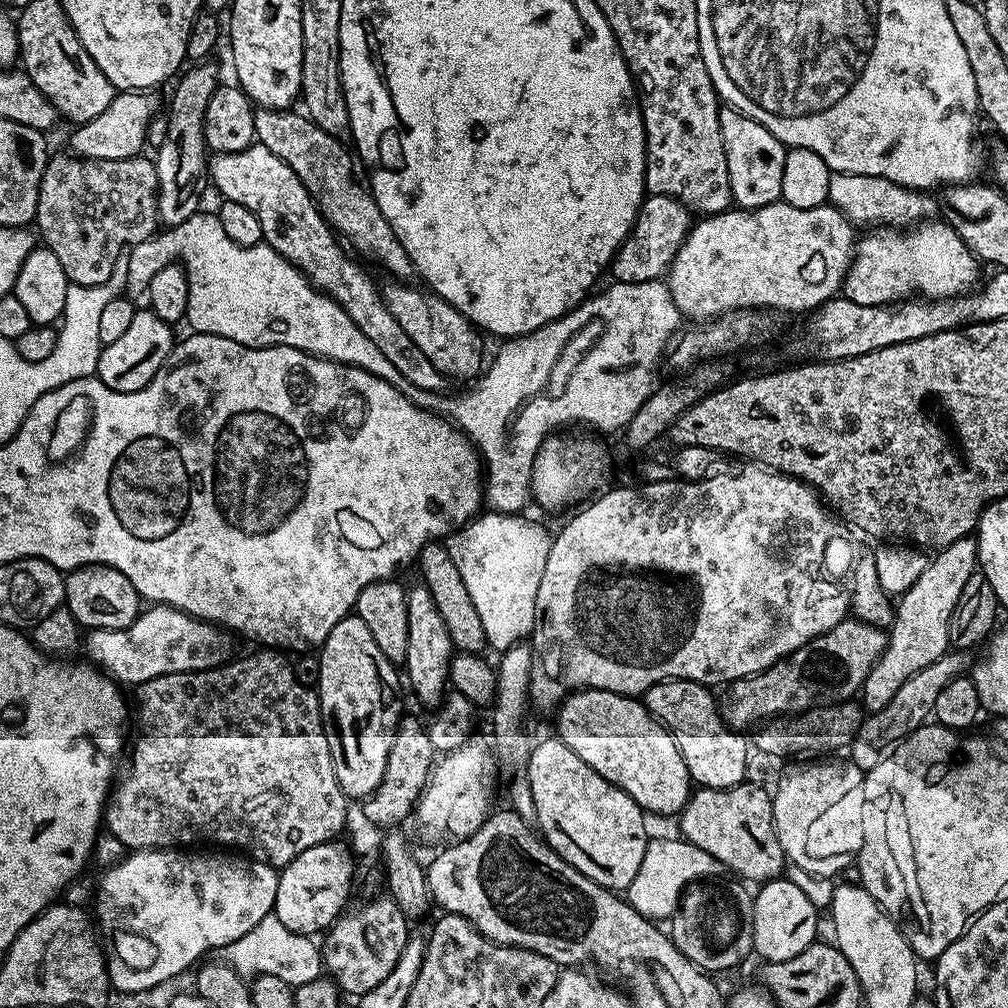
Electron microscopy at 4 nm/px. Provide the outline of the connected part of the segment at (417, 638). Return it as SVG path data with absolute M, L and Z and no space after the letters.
M423 586L407 589L406 622L410 624L410 639L406 641L406 658L402 665L406 680L412 683L412 692L424 704L436 706L443 701L449 687L448 663L454 655L450 631L438 614L438 607L431 598L430 590Z

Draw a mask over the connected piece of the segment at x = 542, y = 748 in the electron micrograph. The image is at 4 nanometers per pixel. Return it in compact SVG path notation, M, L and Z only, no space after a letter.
M558 738L533 743L527 770L530 794L534 794L535 823L544 843L595 884L609 890L628 889L650 839L644 825L644 809L637 806L630 794L590 770Z

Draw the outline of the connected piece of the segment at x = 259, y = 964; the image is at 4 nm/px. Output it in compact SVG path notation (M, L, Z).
M273 912L248 931L242 938L228 943L220 950L221 957L238 970L240 976L255 978L260 975L278 976L292 988L319 979L324 972L323 955L319 945L311 937L294 934L278 921Z

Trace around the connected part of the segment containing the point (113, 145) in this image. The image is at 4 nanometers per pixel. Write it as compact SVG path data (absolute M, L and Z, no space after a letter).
M120 90L98 114L98 118L90 118L85 124L75 125L71 130L72 137L68 144L75 155L86 160L125 160L131 156L139 156L145 151L147 127L152 117L157 115L156 100L144 90Z

